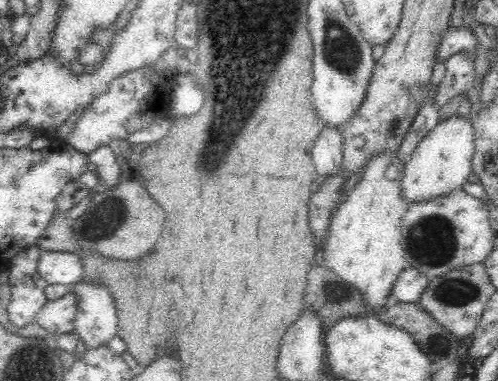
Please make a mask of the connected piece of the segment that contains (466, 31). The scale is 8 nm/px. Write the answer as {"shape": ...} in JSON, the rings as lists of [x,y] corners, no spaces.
{"shape":[[[453,25],[448,26],[448,30],[442,34],[442,40],[438,43],[440,46],[438,46],[438,52],[434,56],[434,62],[446,62],[453,54],[460,51],[474,56],[478,53],[473,25],[461,29],[456,29]]]}

